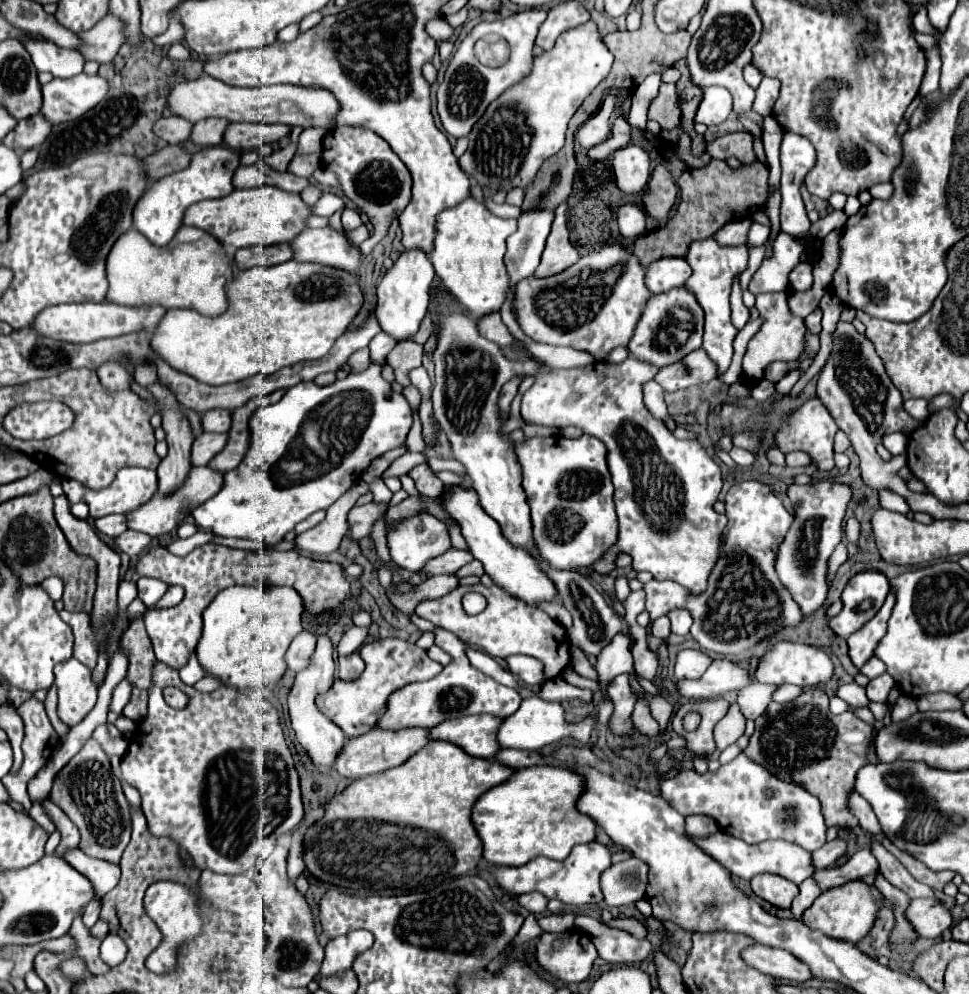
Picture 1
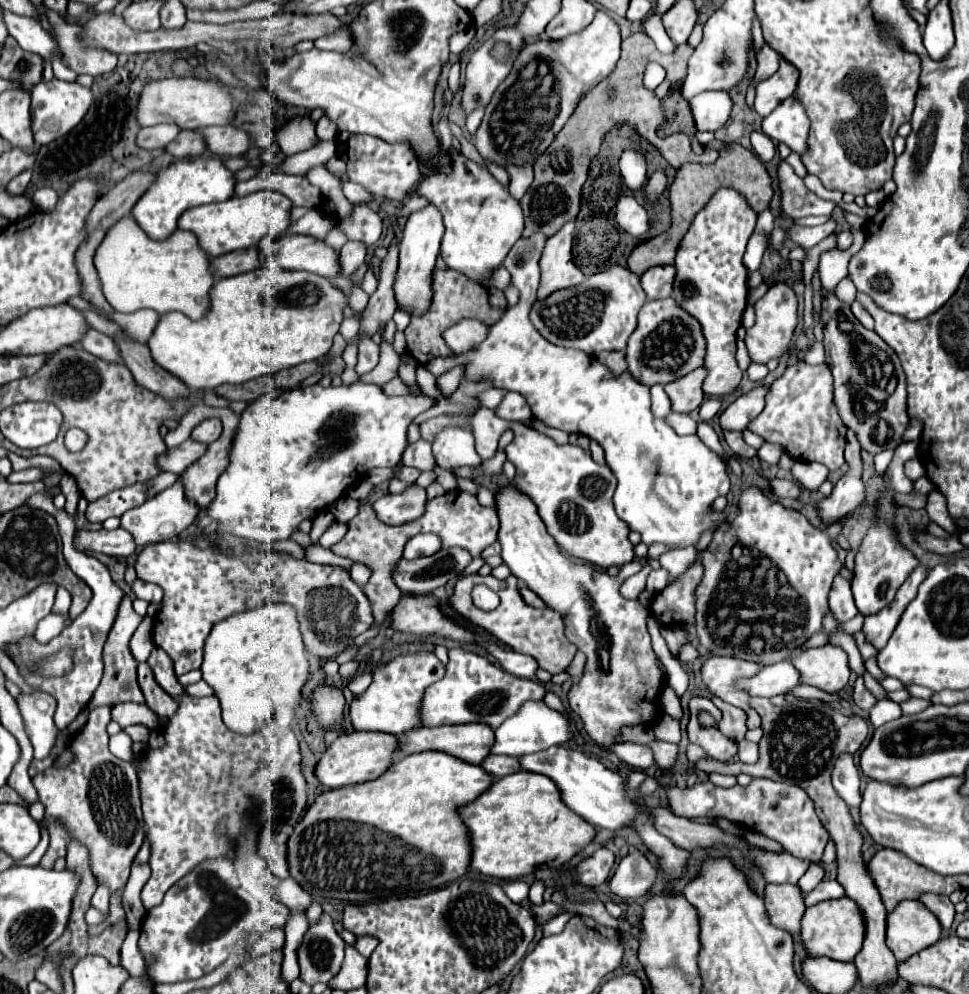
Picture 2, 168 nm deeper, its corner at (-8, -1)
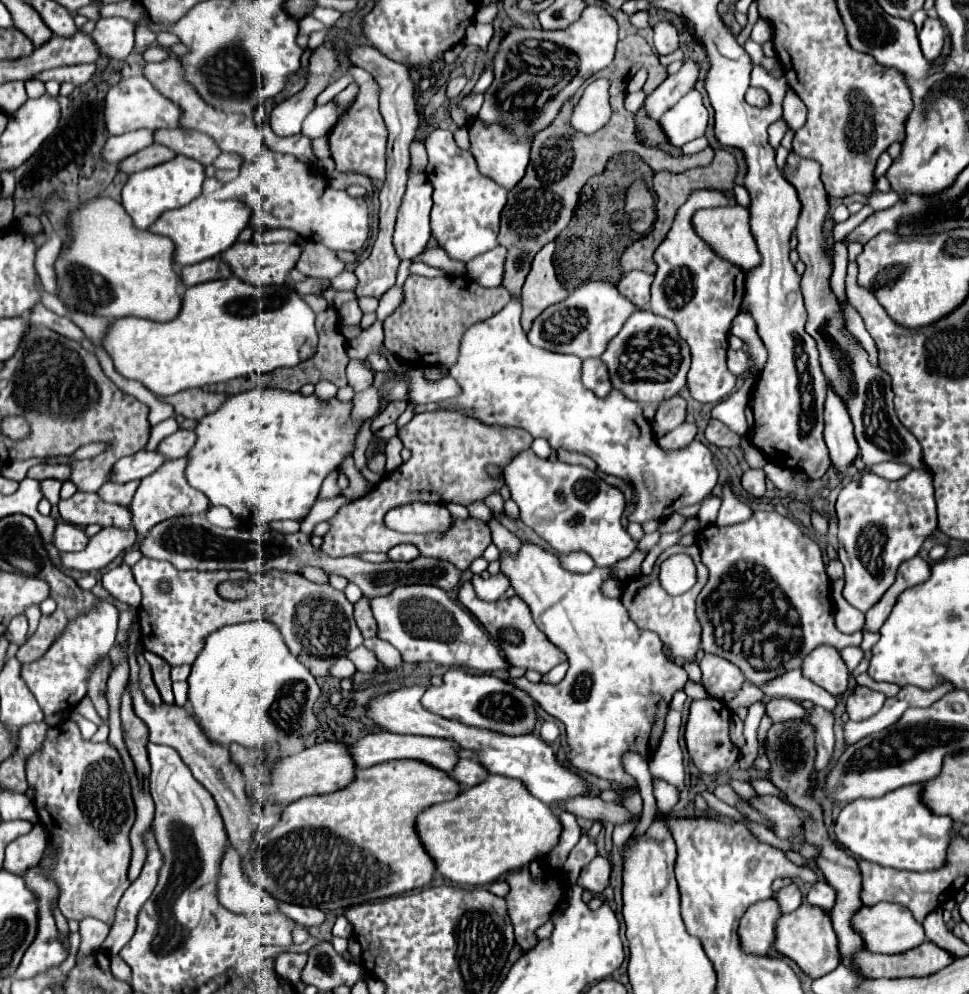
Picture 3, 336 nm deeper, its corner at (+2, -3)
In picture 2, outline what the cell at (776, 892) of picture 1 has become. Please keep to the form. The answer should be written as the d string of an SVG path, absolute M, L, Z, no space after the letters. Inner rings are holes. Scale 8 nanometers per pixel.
M766 884L764 904L770 922L786 932L798 932L804 916L802 890L794 884Z

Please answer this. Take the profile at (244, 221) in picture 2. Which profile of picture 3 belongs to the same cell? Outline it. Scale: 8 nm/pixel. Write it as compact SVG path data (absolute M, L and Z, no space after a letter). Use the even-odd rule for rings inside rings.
M200 196L198 200L192 200L192 204L186 204L184 208L174 208L164 212L152 228L148 228L152 234L168 236L174 242L174 266L188 266L188 264L198 264L200 260L208 260L212 256L218 256L226 248L230 248L238 234L248 226L250 220L250 208L238 200L214 200Z

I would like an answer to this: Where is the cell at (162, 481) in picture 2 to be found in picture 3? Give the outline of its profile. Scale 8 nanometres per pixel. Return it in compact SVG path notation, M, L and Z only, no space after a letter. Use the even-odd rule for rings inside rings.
M132 480L130 484L112 484L112 482L106 482L104 488L100 488L96 494L102 502L108 502L108 504L120 504L120 506L128 506L136 488L138 488L140 482Z

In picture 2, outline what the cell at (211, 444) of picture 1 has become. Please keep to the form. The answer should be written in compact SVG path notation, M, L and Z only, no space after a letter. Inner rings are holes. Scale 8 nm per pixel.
M186 440L186 442L182 442L178 448L174 448L174 450L168 450L168 454L166 454L166 458L162 460L162 470L166 470L166 472L174 472L174 474L182 474L190 464L194 464L194 462L198 462L198 458L202 458L204 454L206 454L206 444L202 444L202 442L196 442L196 440Z

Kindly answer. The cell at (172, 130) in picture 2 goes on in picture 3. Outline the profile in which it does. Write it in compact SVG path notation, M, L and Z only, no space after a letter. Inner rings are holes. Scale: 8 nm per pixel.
M136 130L136 132L126 132L120 136L110 136L102 148L102 158L108 164L118 164L120 160L136 154L138 150L150 146L152 140L152 132L144 132L144 130Z

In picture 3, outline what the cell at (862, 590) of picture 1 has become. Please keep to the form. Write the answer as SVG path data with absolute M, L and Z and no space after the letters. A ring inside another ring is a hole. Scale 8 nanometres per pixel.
M872 472L850 480L838 500L840 562L846 572L844 598L858 610L868 612L882 594L894 584L902 560L914 558L924 540L938 528L932 476L928 472L910 472L898 482L884 480Z

